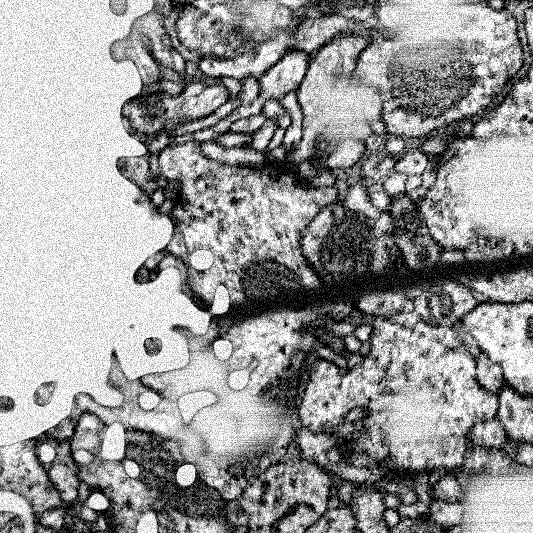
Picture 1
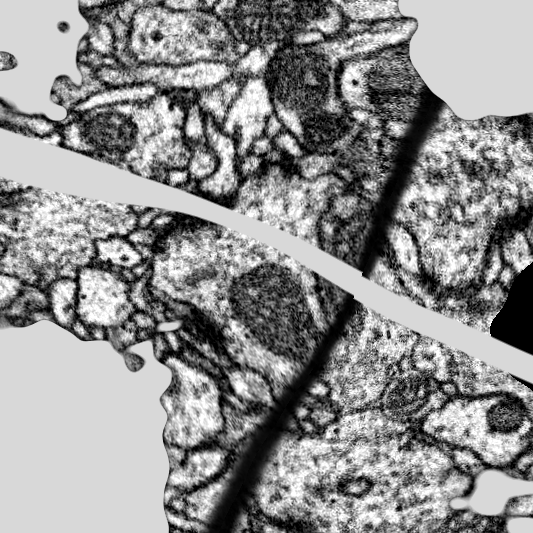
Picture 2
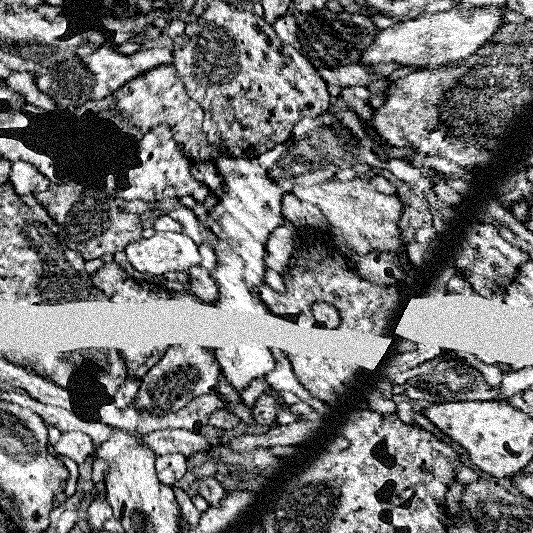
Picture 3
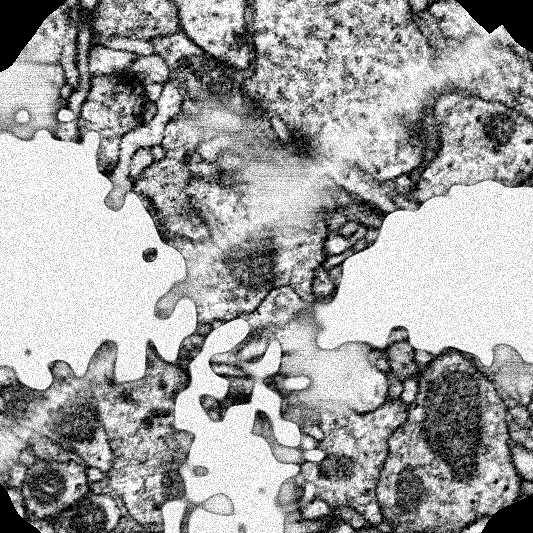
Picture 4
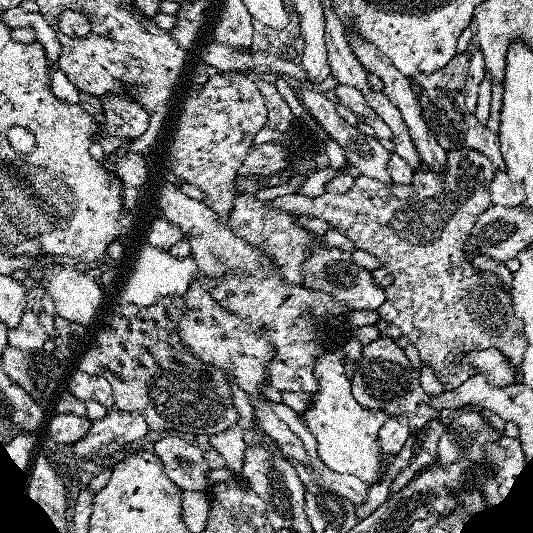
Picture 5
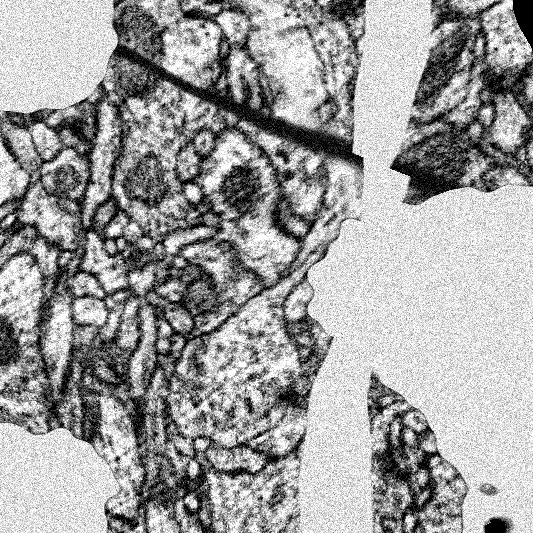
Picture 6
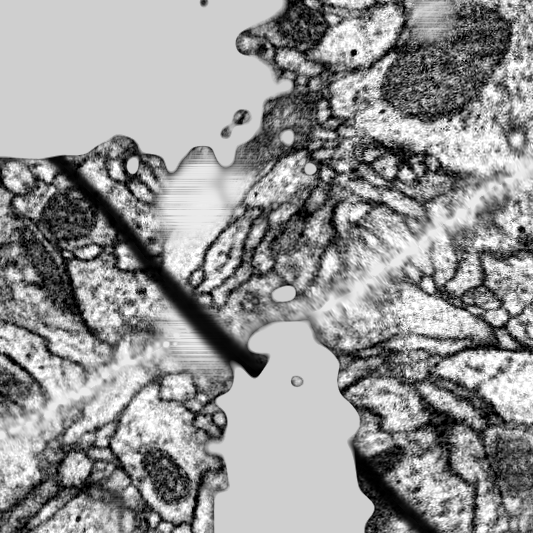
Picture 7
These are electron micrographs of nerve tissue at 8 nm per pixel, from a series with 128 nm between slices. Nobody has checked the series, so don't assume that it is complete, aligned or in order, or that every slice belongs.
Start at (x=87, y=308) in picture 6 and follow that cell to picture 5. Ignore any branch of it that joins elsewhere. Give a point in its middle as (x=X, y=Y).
(x=355, y=102)

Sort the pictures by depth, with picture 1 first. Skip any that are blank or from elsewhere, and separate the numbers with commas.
1, 2, 4, 3, 7, 5, 6

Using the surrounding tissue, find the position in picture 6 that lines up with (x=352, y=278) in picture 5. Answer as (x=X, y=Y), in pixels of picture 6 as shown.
(x=230, y=165)

